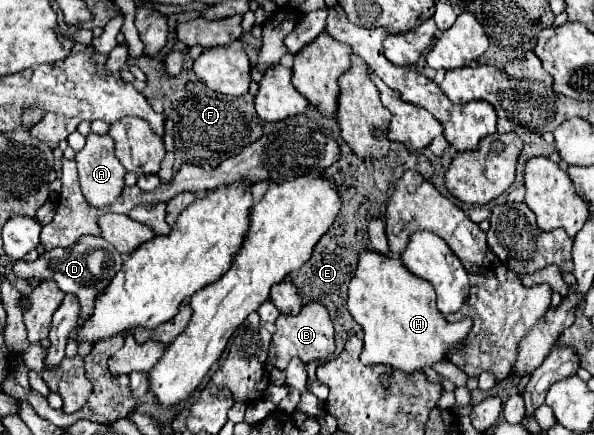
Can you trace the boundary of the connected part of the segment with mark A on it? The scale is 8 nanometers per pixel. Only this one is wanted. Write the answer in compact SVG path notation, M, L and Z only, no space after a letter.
M90 133L86 137L86 147L80 153L76 153L76 165L82 193L88 199L88 203L92 203L92 207L106 207L108 203L114 203L120 197L120 191L124 189L126 169L114 155L114 141L110 135Z

